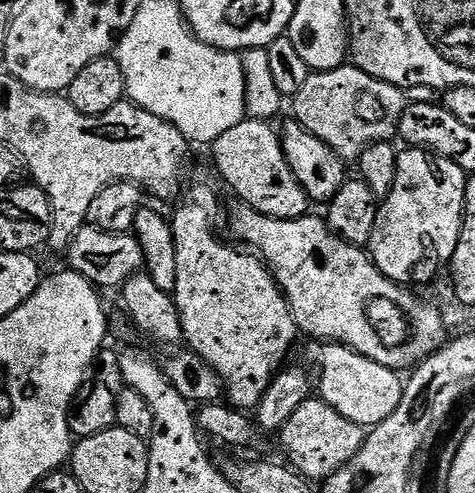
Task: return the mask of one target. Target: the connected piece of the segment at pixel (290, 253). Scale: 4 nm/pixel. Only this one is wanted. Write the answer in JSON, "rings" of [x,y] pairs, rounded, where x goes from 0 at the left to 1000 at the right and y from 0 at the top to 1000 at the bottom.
{"rings":[[[497,418],[488,428],[488,477],[499,487],[491,487],[554,525],[611,619],[623,669],[634,682],[651,680],[665,688],[657,692],[712,696],[720,704],[735,704],[762,724],[796,732],[796,740],[836,757],[874,746],[935,702],[939,682],[933,635],[914,617],[882,606],[867,592],[874,588],[815,566],[787,540],[783,521],[768,503],[747,501],[743,493],[705,477],[676,438],[672,444],[663,432],[651,432],[627,436],[619,444],[589,444],[581,436],[543,432],[533,420]]]}

